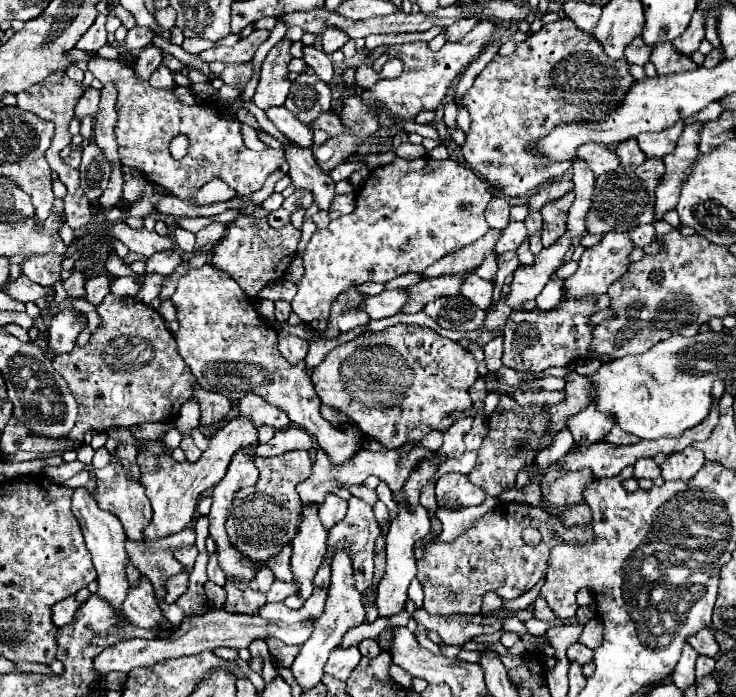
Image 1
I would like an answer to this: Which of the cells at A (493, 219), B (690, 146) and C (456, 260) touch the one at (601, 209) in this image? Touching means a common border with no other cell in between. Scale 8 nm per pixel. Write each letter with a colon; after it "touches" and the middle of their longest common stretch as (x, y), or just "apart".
A: apart
B: touches (656, 187)
C: apart

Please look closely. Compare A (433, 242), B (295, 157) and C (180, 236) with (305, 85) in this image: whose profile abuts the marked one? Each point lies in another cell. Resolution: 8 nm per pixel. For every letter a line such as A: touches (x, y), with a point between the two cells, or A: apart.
A: apart
B: apart
C: apart

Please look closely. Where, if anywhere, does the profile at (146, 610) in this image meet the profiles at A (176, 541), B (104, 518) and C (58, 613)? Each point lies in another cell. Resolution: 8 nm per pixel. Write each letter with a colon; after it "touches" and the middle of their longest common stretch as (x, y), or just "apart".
A: touches (152, 586)
B: touches (123, 600)
C: apart

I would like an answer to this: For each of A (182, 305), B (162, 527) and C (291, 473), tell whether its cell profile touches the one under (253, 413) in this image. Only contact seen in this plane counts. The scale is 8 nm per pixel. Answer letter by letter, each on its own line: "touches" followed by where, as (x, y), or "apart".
A: touches (267, 402)
B: touches (249, 419)
C: apart

